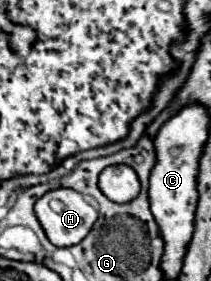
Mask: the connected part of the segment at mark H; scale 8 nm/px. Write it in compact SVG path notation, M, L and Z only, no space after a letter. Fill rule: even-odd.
M53 189L53 191L47 191L41 199L37 199L35 215L37 215L39 223L43 225L49 241L55 247L69 247L69 245L79 243L91 231L93 223L99 217L97 209L91 207L85 201L85 197L75 189Z

